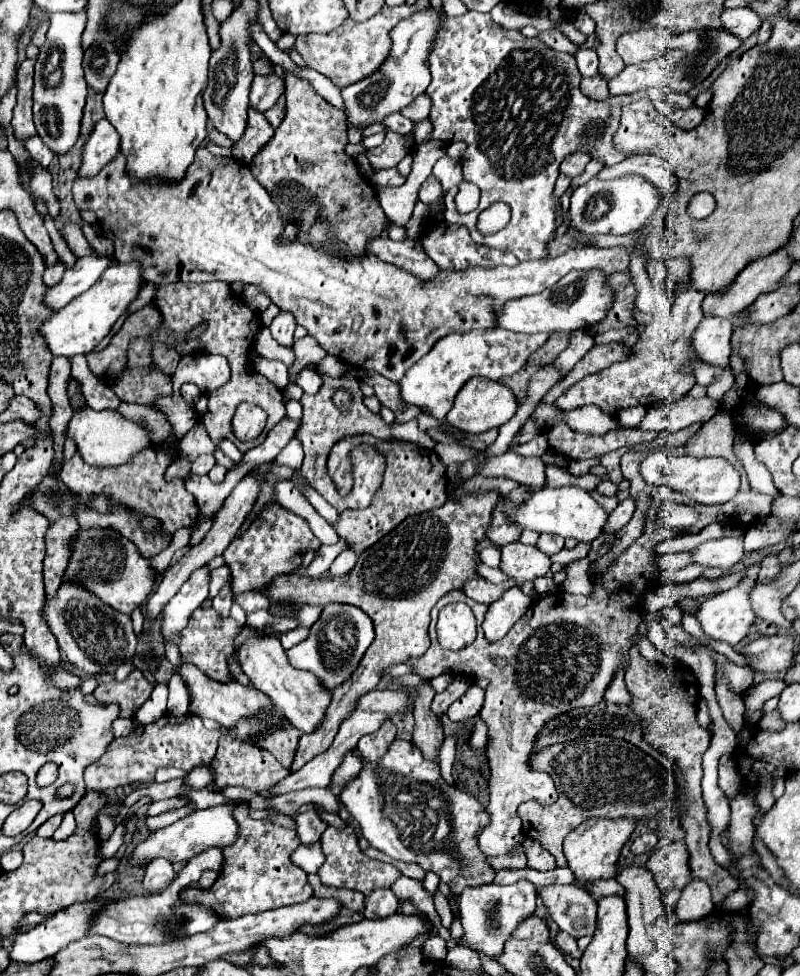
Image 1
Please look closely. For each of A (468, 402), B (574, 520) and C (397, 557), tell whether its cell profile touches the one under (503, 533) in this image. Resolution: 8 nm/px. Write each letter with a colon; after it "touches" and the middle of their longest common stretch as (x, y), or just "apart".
A: apart
B: touches (508, 518)
C: touches (491, 520)

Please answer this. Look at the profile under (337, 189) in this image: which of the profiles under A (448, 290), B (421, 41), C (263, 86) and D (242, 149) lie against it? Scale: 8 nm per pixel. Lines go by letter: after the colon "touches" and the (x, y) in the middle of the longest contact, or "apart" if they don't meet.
A: touches (328, 250)
B: touches (345, 119)
C: touches (283, 86)
D: touches (263, 146)

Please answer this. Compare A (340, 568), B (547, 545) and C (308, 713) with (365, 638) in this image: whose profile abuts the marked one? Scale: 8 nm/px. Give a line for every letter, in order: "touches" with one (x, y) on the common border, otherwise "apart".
A: apart
B: apart
C: touches (307, 670)

